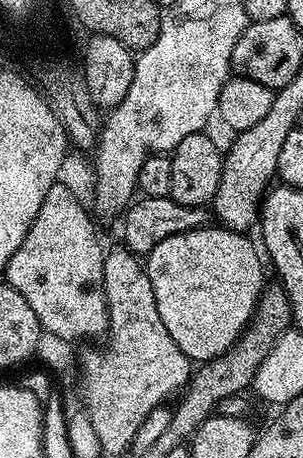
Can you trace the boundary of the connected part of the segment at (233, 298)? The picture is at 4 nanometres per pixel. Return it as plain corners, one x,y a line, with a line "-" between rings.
206,225
187,233
175,233
175,237
159,241
144,256
145,272
151,277
151,289
155,289
159,318
175,345
191,361
208,361
227,353
253,320
267,280
262,252
249,237
230,227

